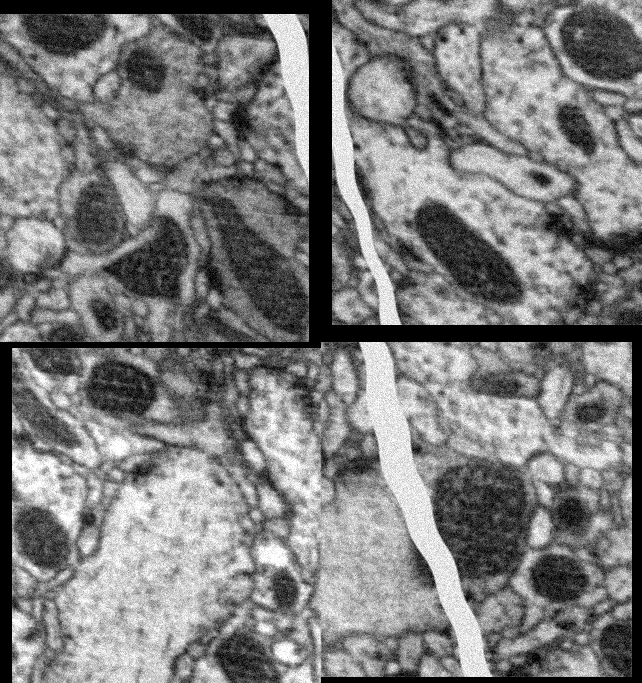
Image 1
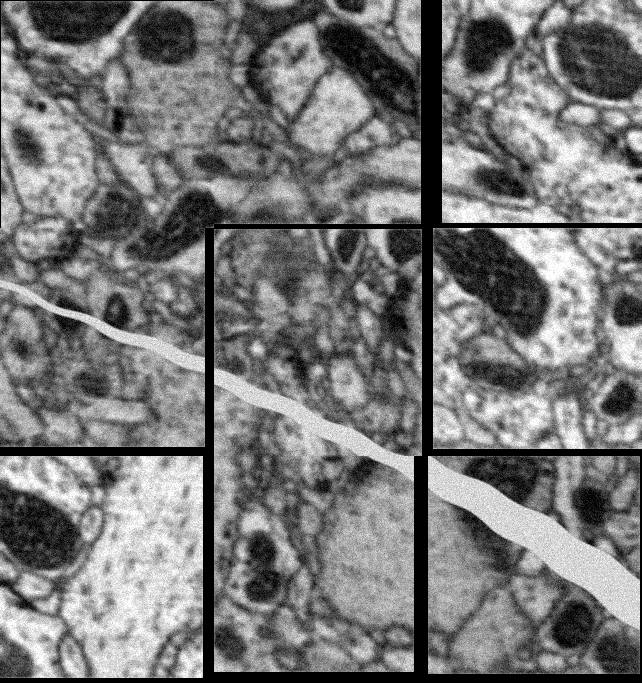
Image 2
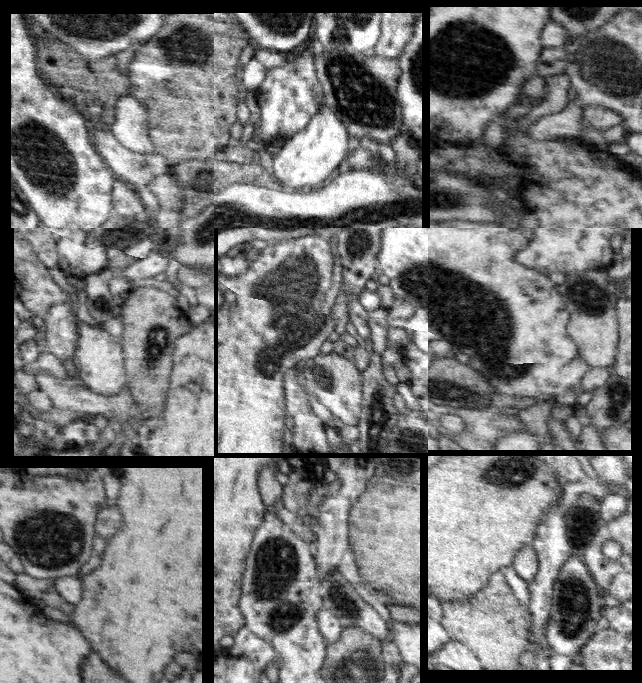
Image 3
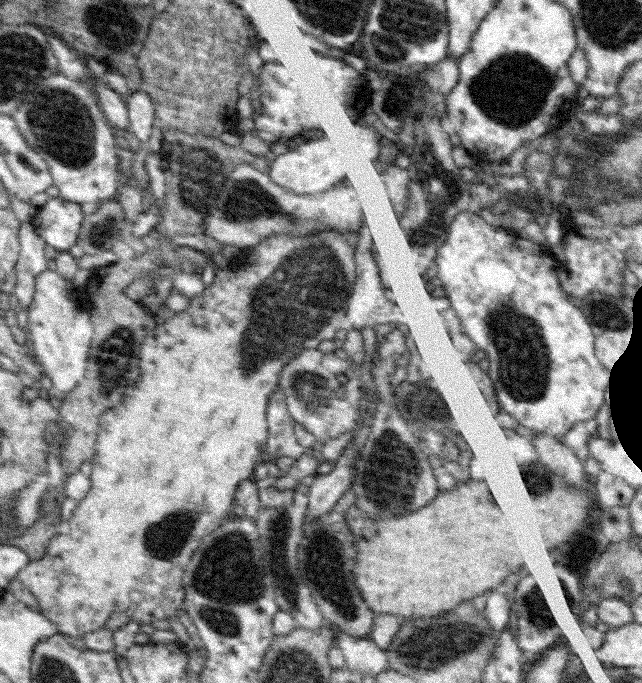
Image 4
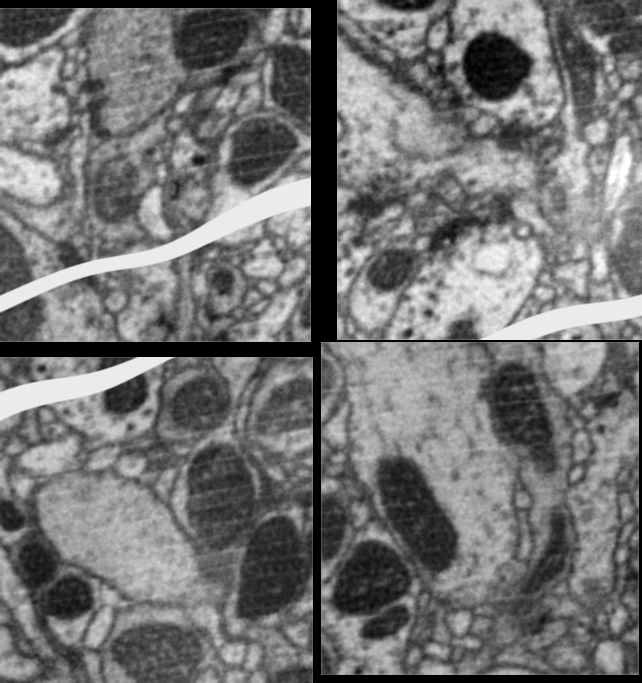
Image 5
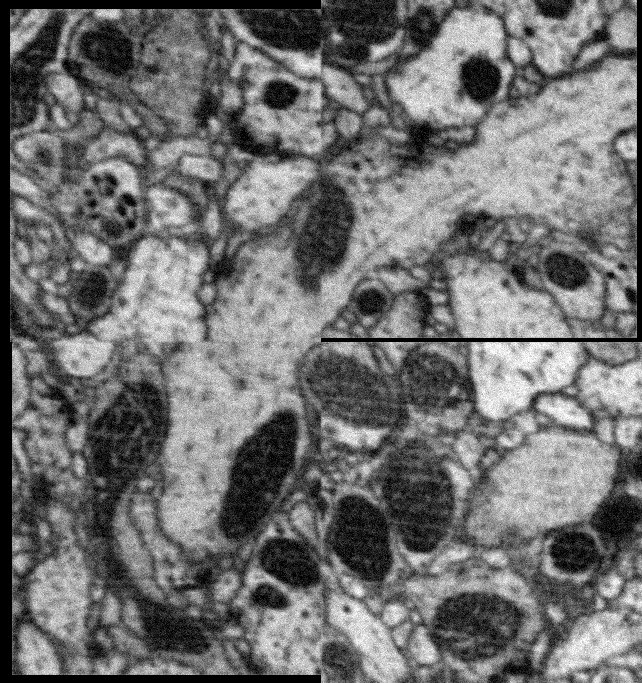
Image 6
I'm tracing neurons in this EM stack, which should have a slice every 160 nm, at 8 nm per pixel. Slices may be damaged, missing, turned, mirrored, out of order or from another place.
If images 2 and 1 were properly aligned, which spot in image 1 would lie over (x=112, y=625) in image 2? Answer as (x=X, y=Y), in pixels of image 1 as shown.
(x=112, y=630)

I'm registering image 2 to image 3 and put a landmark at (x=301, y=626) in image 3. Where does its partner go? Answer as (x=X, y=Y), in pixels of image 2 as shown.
(x=276, y=613)

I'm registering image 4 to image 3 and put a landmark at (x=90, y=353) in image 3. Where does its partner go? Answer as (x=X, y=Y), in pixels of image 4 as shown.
(x=55, y=325)

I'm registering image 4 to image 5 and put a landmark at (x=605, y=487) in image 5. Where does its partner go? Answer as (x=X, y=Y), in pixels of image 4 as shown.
(x=8, y=460)

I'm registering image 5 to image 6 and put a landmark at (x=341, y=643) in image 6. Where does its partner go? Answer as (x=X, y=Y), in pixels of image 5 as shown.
(x=297, y=679)

